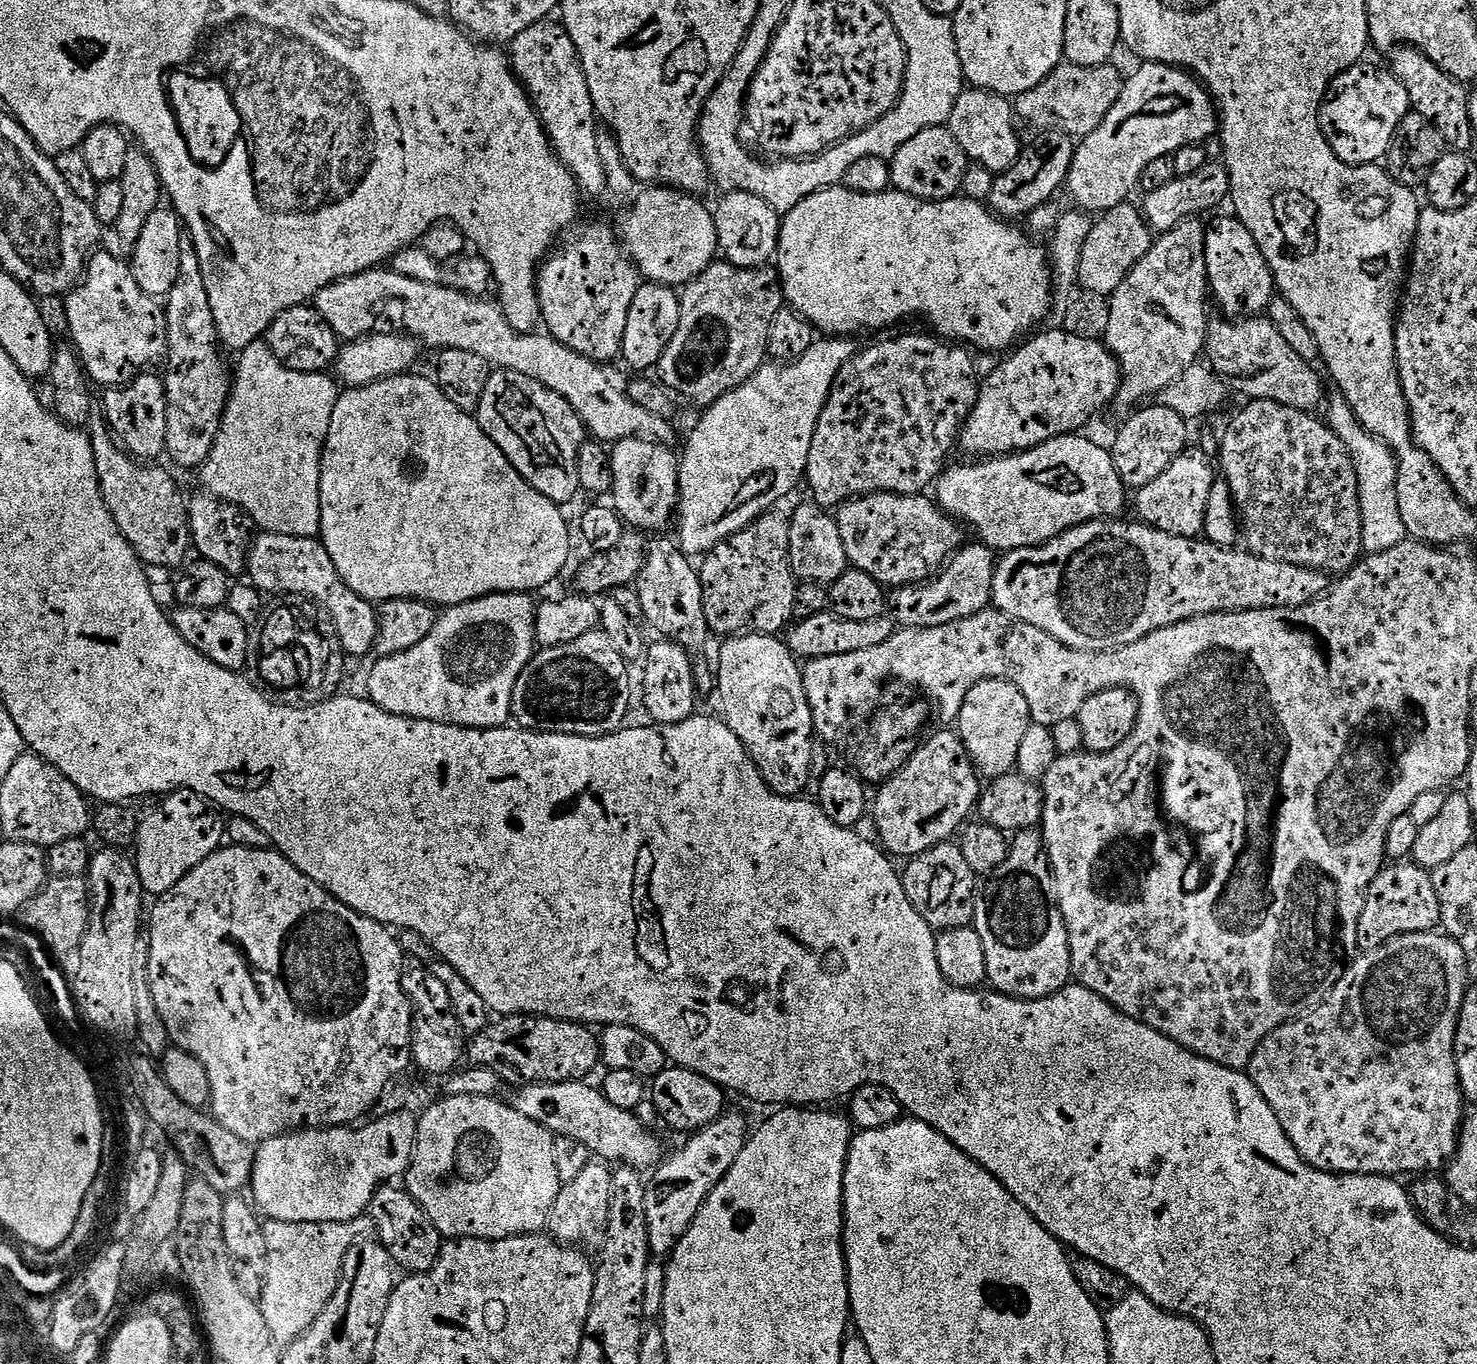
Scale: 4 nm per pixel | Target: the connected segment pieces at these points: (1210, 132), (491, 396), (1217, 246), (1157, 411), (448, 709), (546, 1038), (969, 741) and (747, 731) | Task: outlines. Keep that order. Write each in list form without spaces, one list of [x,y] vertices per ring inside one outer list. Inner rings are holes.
[[[1171,64],[1139,65],[1141,68],[1131,77],[1125,79],[1124,89],[1114,102],[1110,114],[1089,136],[1083,137],[1075,149],[1072,167],[1069,170],[1066,183],[1066,192],[1072,195],[1072,200],[1077,209],[1089,214],[1103,214],[1114,206],[1125,203],[1129,199],[1128,191],[1144,176],[1144,171],[1155,160],[1184,148],[1187,144],[1200,144],[1217,135],[1218,108],[1214,97],[1207,87],[1191,72],[1183,68],[1174,68]]]
[[[505,368],[493,371],[492,377],[486,382],[486,390],[482,390],[482,402],[477,406],[474,415],[485,434],[496,443],[498,450],[506,454],[514,470],[518,470],[526,483],[538,490],[538,494],[550,498],[558,505],[567,506],[575,498],[576,492],[581,491],[578,454],[580,447],[586,443],[586,429],[582,418],[578,418],[566,398],[534,382],[534,378],[526,378],[526,374],[518,374]]]
[[[1231,215],[1224,216],[1204,234],[1204,257],[1211,295],[1232,318],[1256,318],[1277,295],[1276,279],[1250,230]],[[1229,216],[1229,217],[1228,217]]]
[[[1151,407],[1136,410],[1141,412],[1133,411],[1133,416],[1121,426],[1120,433],[1116,436],[1116,445],[1111,445],[1110,448],[1118,474],[1132,490],[1139,490],[1154,482],[1154,478],[1158,478],[1158,474],[1162,474],[1162,470],[1166,470],[1166,466],[1170,466],[1170,462],[1174,462],[1174,458],[1178,458],[1178,454],[1190,444],[1189,421],[1183,420],[1177,412],[1169,408]]]
[[[495,592],[493,596],[483,596],[477,600],[471,600],[465,604],[453,604],[447,610],[439,613],[434,630],[418,646],[414,646],[405,652],[399,652],[393,656],[379,657],[376,665],[368,672],[368,692],[367,699],[373,700],[378,707],[386,710],[390,714],[398,714],[406,718],[415,720],[429,720],[430,722],[442,722],[443,724],[453,724],[463,728],[502,728],[512,720],[512,699],[514,698],[514,686],[526,670],[526,666],[531,662],[533,656],[538,651],[536,642],[536,610],[537,601],[532,601],[533,597],[527,592]]]
[[[506,1016],[496,1018],[483,1028],[477,1036],[471,1037],[466,1044],[466,1060],[473,1069],[499,1072],[508,1078],[512,1068],[521,1076],[521,1081],[529,1084],[557,1084],[571,1080],[587,1081],[588,1075],[601,1063],[600,1042],[591,1027],[577,1024],[575,1020],[555,1020],[549,1016]]]
[[[983,680],[970,689],[962,702],[958,735],[977,773],[984,778],[995,778],[1015,769],[1022,738],[1026,738],[1026,730],[1031,724],[1030,706],[1018,686],[1005,680]]]
[[[741,634],[725,639],[721,644],[724,645],[720,648],[720,668],[718,664],[714,672],[714,682],[718,687],[718,692],[720,688],[720,704],[724,707],[724,713],[722,713],[724,723],[728,724],[730,730],[734,730],[734,734],[738,734],[738,738],[744,743],[744,748],[748,751],[749,758],[756,764],[756,768],[768,784],[768,789],[772,792],[777,792],[779,796],[799,797],[803,793],[800,791],[807,786],[808,779],[812,776],[812,740],[814,741],[814,729],[812,726],[810,702],[806,698],[806,690],[804,689],[804,673],[797,657],[792,655],[791,648],[788,647],[783,639],[777,638],[772,634]]]

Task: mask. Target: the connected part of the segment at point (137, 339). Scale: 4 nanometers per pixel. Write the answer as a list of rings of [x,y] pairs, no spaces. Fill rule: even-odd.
[[[103,250],[93,252],[80,283],[67,293],[64,302],[64,316],[68,319],[71,343],[80,355],[80,363],[84,366],[87,379],[93,385],[123,386],[145,370],[151,369],[148,368],[151,364],[156,364],[159,360],[161,363],[165,359],[168,350],[168,323],[164,317],[164,308],[157,297],[146,294],[146,290],[138,286],[132,265],[127,259],[119,260]]]

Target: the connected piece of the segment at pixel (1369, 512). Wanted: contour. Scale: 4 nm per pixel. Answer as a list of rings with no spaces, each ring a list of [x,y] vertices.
[[[1343,398],[1329,403],[1326,423],[1334,435],[1348,447],[1352,461],[1356,467],[1358,490],[1360,494],[1360,513],[1362,514],[1363,551],[1368,554],[1394,550],[1394,546],[1409,539],[1406,522],[1402,522],[1402,510],[1398,502],[1398,478],[1400,465],[1395,452],[1381,442],[1374,434],[1370,434],[1362,426],[1351,405]]]

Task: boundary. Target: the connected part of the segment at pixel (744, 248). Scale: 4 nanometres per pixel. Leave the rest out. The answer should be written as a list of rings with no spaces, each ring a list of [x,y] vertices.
[[[736,191],[725,193],[720,199],[719,206],[715,207],[715,226],[717,247],[723,254],[725,261],[739,268],[761,268],[765,267],[775,257],[779,249],[780,226],[782,223],[781,215],[769,205],[764,199],[753,193]]]

